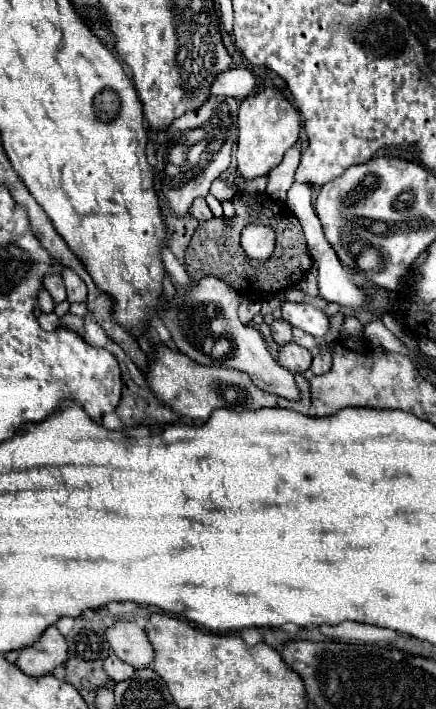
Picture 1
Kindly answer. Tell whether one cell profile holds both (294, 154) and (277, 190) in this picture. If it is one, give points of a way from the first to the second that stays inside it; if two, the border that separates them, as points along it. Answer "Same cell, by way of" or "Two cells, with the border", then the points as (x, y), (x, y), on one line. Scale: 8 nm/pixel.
Same cell, by way of (281, 171)

